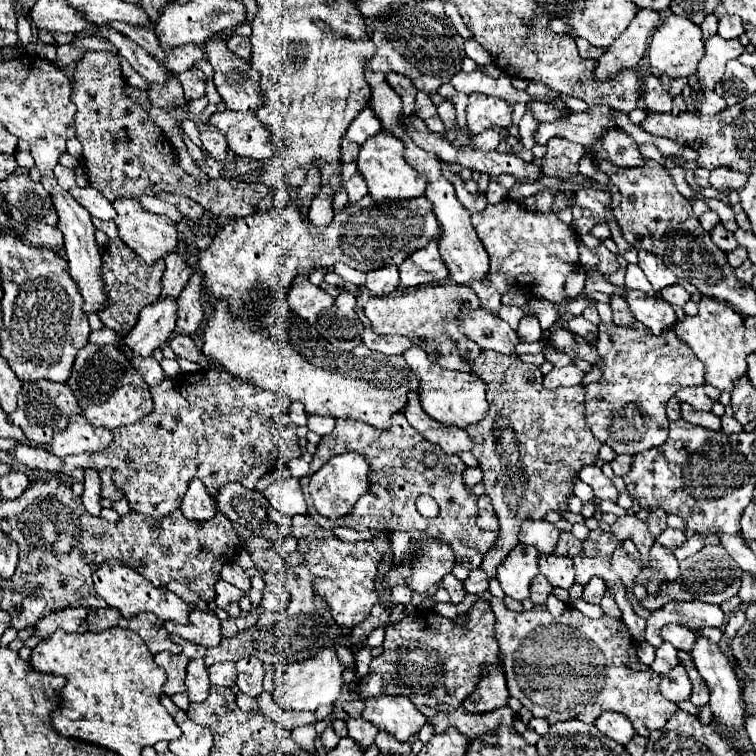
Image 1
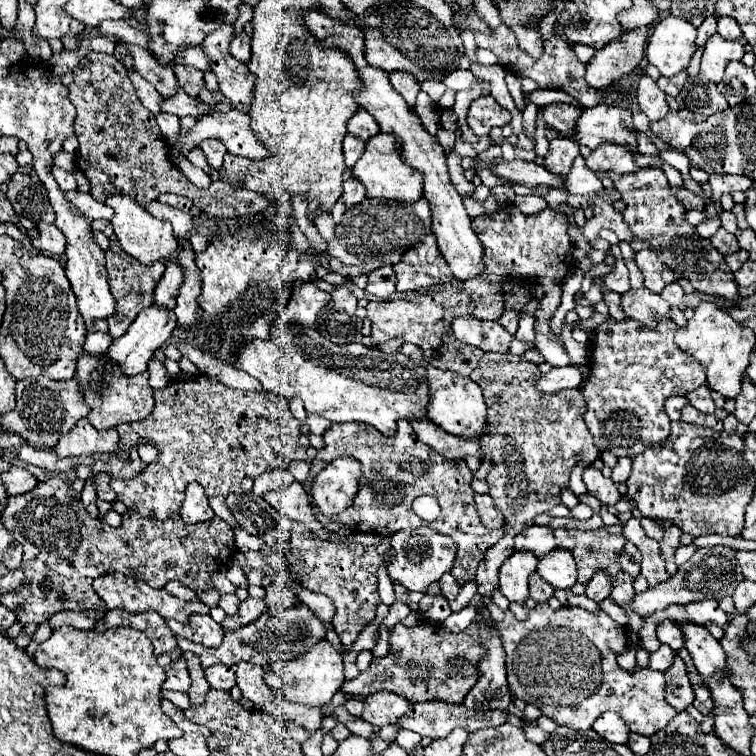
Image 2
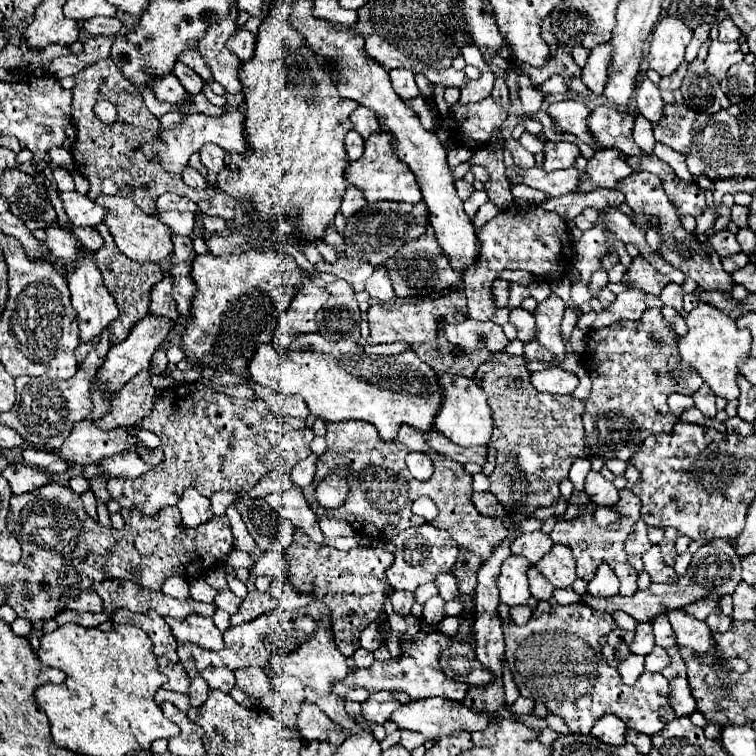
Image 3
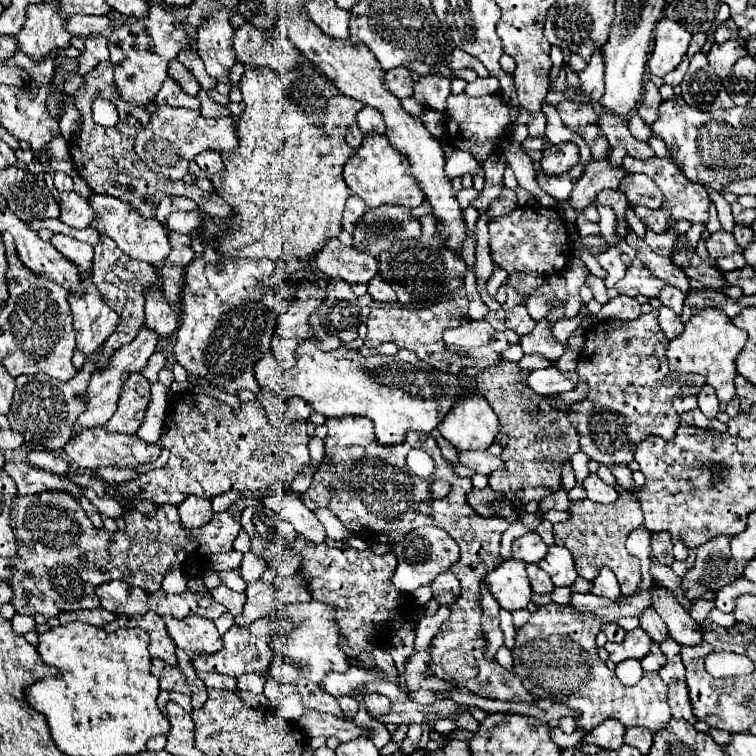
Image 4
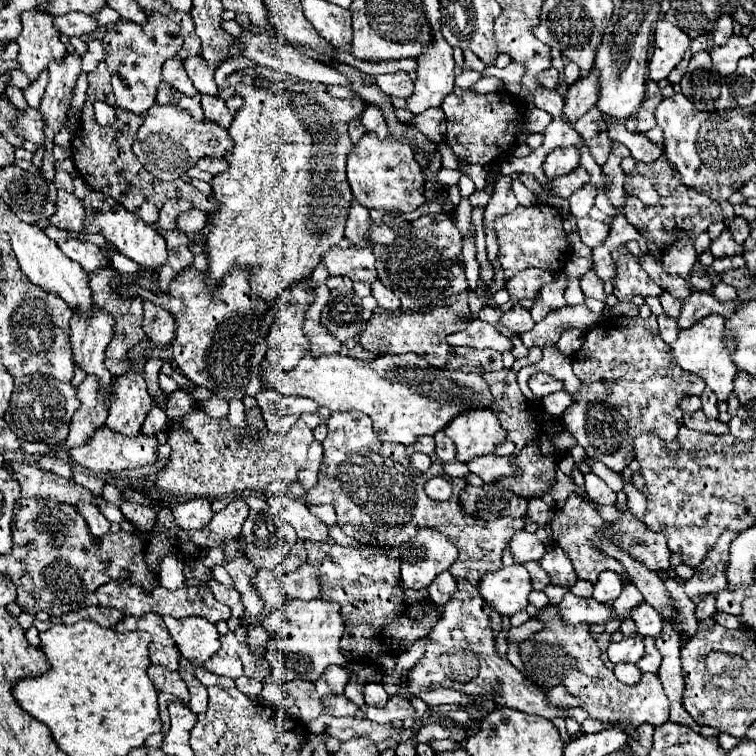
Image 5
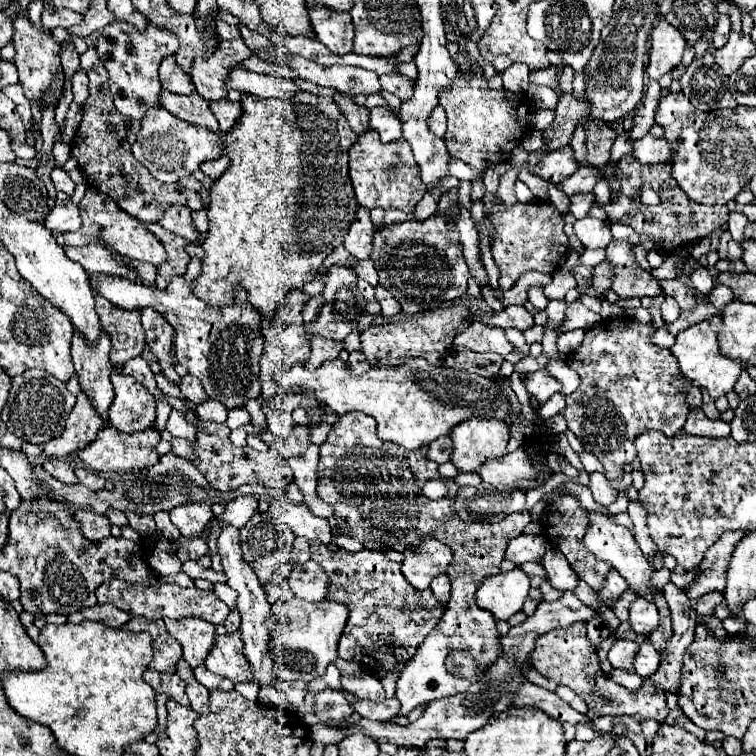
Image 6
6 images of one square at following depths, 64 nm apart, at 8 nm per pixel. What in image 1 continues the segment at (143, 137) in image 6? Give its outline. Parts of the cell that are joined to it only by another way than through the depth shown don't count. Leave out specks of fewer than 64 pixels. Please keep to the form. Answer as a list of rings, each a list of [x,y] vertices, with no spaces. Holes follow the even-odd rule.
[[[216,112],[210,116],[210,124],[226,134],[228,146],[238,156],[254,160],[270,160],[274,156],[272,132],[262,126],[254,112]]]

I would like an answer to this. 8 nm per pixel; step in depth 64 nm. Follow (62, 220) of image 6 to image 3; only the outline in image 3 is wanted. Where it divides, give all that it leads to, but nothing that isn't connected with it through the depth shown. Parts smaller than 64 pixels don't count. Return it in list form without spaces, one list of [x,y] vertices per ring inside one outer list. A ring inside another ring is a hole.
[[[76,190],[64,192],[60,194],[60,198],[64,202],[66,214],[76,226],[98,226],[108,216],[106,208],[98,206],[94,200],[84,194],[78,194]]]

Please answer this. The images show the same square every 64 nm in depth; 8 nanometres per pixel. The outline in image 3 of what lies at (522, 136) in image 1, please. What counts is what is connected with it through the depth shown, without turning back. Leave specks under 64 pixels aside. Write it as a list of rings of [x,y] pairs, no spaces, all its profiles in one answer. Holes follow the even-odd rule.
[[[518,74],[518,84],[520,84],[520,102],[522,102],[522,108],[524,112],[528,114],[528,118],[540,110],[542,106],[542,94],[538,90],[532,90],[534,84],[532,80],[526,76],[526,74]]]

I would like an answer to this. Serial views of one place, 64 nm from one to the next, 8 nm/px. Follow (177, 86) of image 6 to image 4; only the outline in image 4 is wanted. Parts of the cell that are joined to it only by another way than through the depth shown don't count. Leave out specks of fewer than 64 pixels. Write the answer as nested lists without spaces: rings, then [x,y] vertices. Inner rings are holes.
[[[172,60],[170,68],[168,68],[168,76],[172,76],[182,88],[184,92],[188,92],[190,96],[196,96],[200,92],[200,84],[198,80],[192,76],[192,72],[188,72],[188,68],[184,68],[184,64],[180,64],[178,60]]]

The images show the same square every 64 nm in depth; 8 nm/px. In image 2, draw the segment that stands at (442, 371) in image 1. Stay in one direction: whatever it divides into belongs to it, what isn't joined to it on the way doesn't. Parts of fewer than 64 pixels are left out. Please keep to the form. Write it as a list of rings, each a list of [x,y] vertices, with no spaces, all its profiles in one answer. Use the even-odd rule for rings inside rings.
[[[406,342],[400,348],[400,352],[406,354],[412,362],[416,362],[420,368],[426,370],[426,378],[428,378],[428,386],[430,386],[430,392],[428,392],[430,402],[426,406],[428,420],[432,420],[434,424],[438,424],[446,432],[460,434],[460,436],[476,436],[478,432],[482,432],[482,424],[486,424],[486,402],[484,402],[484,392],[482,392],[478,382],[474,382],[468,376],[440,370],[440,368],[428,364],[424,360],[424,354],[420,352],[420,348],[416,348],[414,344]]]

